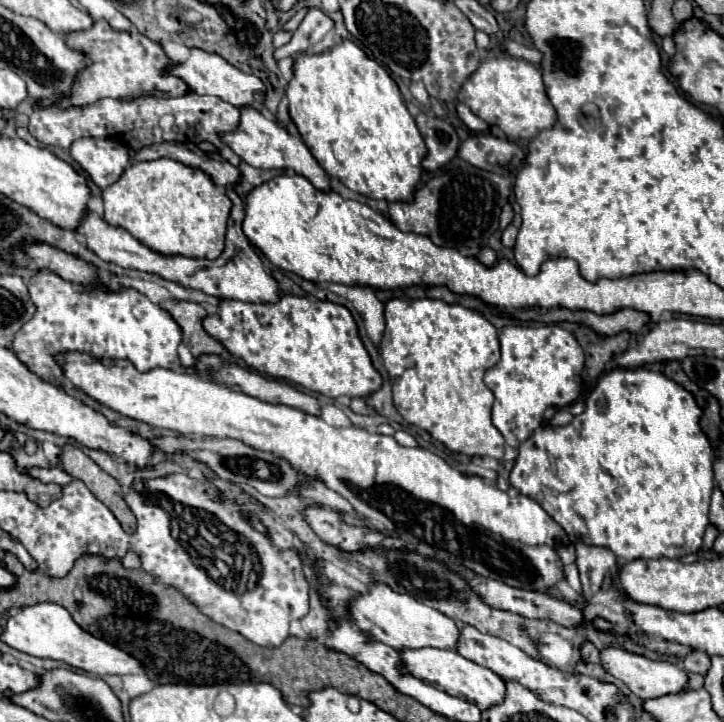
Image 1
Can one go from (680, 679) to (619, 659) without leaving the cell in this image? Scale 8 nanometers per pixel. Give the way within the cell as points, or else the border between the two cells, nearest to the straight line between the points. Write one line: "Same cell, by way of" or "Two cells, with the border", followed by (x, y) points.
Same cell, by way of (675, 677), (650, 678)

